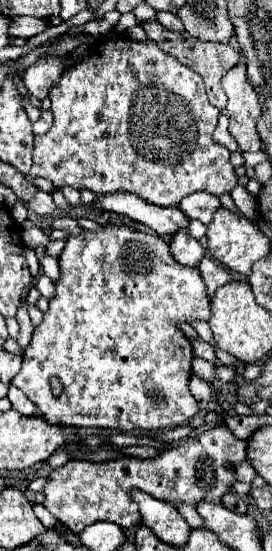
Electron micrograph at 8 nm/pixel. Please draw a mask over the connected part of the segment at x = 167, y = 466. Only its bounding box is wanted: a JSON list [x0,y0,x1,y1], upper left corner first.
[44,427,246,535]

